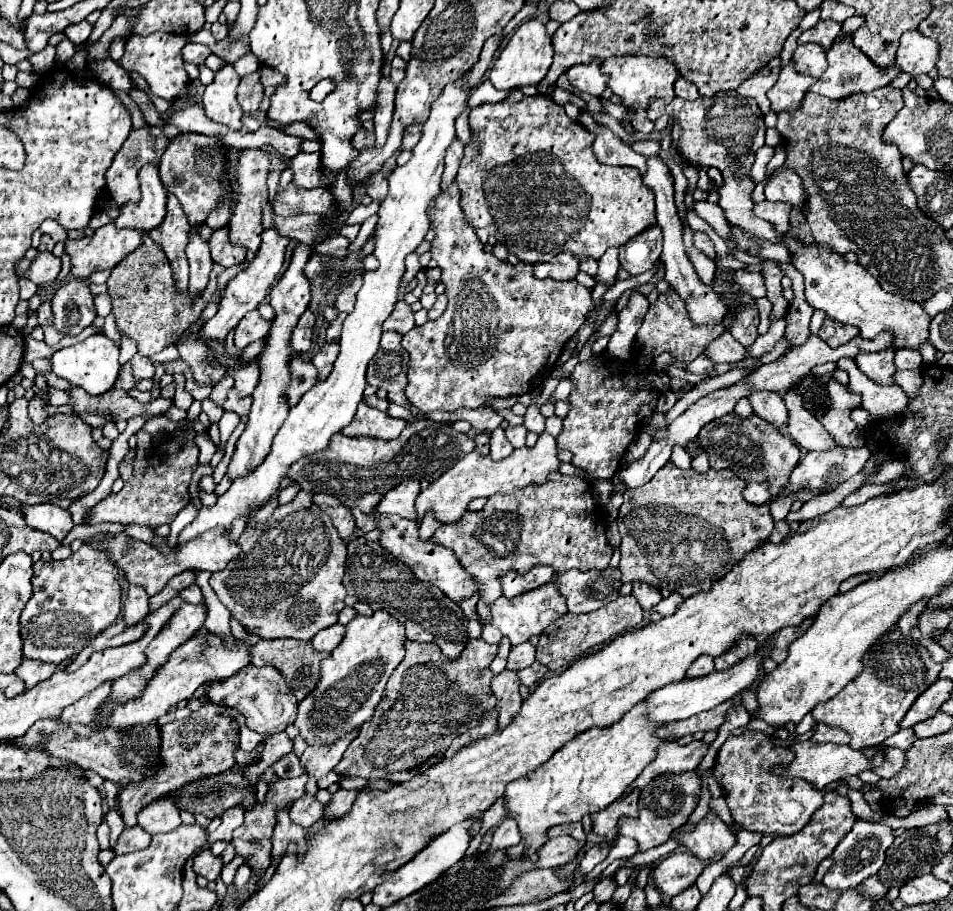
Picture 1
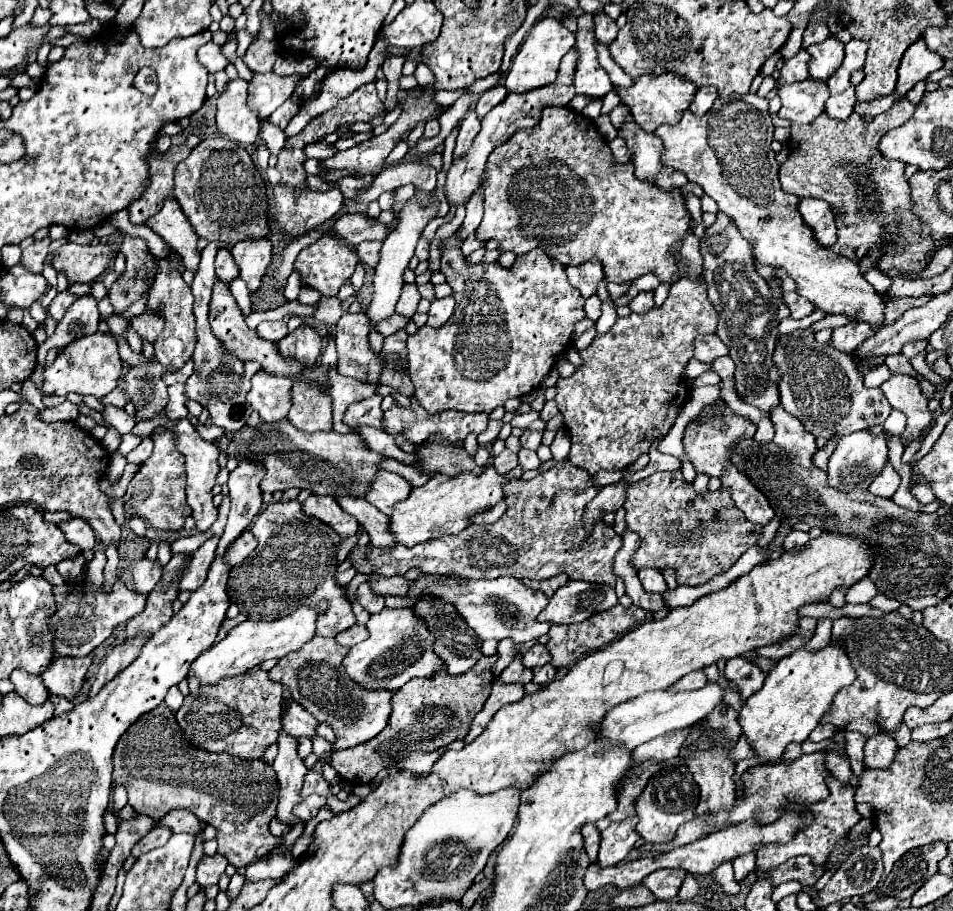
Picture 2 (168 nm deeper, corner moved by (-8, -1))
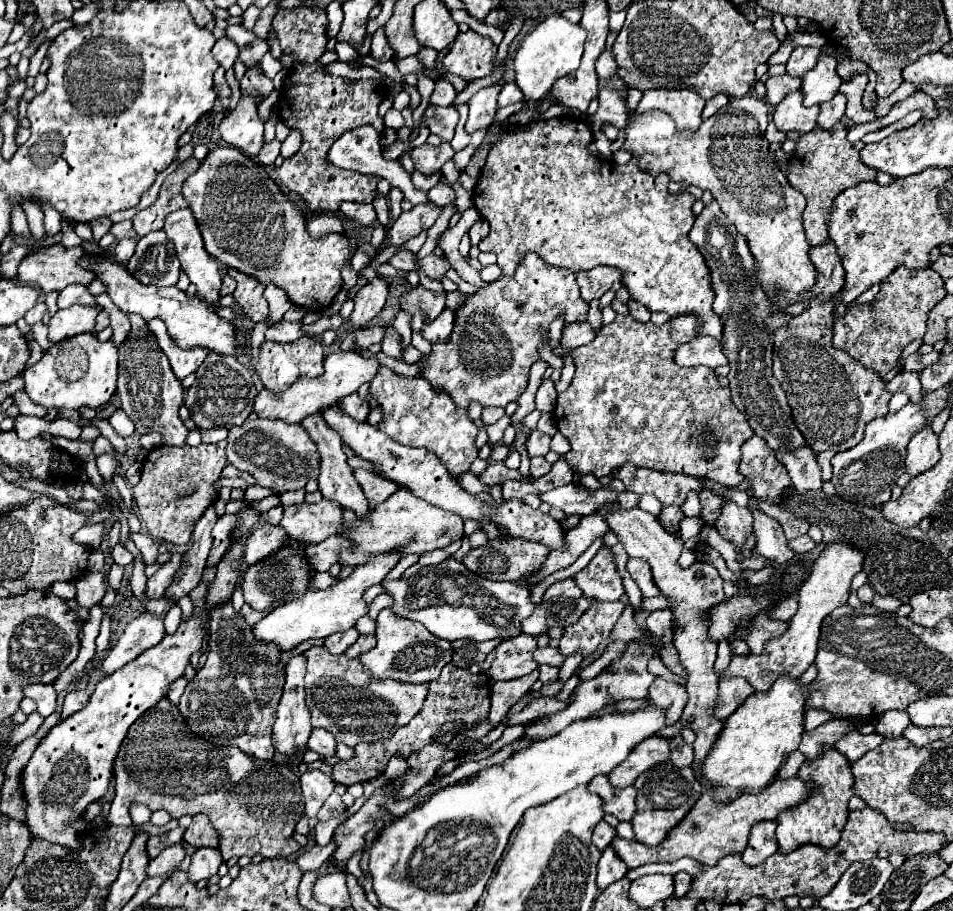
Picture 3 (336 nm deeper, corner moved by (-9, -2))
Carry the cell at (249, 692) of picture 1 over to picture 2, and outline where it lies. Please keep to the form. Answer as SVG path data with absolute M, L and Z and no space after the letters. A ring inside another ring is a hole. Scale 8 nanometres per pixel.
M290 699L290 707L286 707L286 711L282 711L282 729L288 733L288 735L294 735L294 737L312 737L316 731L316 719L306 711L302 709L298 703L294 703Z

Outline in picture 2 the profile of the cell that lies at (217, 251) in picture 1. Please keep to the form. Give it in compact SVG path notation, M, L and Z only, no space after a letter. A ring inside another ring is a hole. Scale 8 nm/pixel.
M220 249L216 255L216 277L224 283L230 283L234 277L238 277L238 265L234 263L230 249Z

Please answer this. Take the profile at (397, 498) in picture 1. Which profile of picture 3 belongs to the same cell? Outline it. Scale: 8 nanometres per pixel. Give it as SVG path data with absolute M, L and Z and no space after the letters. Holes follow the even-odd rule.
M357 468L357 470L353 470L353 476L355 476L355 480L359 482L359 486L361 486L363 492L365 492L365 498L367 498L367 502L369 502L369 510L373 510L373 508L379 506L381 502L385 502L387 496L391 496L393 492L399 490L397 484L391 484L391 480L385 480L385 478L381 478L381 476L375 476L375 474L369 472L369 470Z

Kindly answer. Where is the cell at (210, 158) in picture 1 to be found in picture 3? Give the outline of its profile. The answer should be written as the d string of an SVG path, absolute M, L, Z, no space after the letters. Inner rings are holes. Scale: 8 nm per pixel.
M217 148L209 152L201 168L187 178L183 186L183 196L189 202L189 208L193 210L197 222L207 222L199 224L199 230L205 240L205 250L215 260L259 280L265 286L275 284L283 288L289 300L305 310L323 312L331 306L343 284L339 272L351 254L349 240L345 234L325 234L319 240L311 238L305 226L303 210L279 190L265 168L261 168L235 148Z

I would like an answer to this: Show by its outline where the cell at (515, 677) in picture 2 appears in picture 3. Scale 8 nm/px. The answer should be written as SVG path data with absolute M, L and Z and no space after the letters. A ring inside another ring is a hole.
M519 634L515 640L503 640L495 650L495 660L487 672L493 682L521 678L537 668L533 660L533 650L537 640L527 634Z

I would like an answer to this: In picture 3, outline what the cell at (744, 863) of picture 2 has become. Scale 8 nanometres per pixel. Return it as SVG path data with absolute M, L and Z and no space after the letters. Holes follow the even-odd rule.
M761 820L759 824L755 824L751 828L751 836L749 836L749 844L743 852L743 862L745 864L761 864L765 858L769 858L777 848L777 840L775 840L775 820Z

